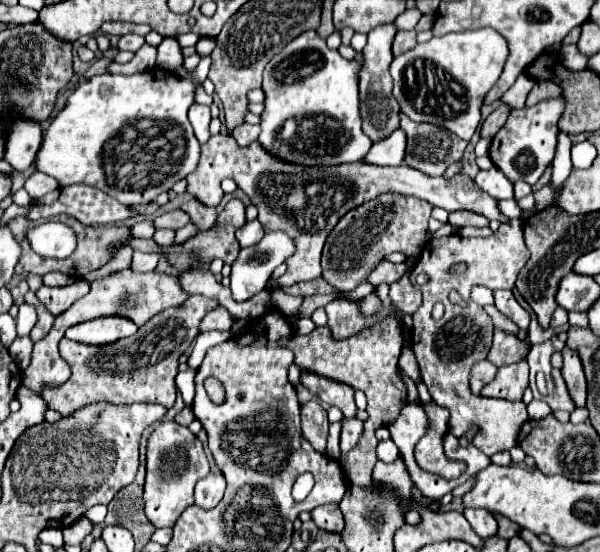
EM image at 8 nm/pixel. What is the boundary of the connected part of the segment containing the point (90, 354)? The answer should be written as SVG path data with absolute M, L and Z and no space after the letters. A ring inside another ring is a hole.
M193 295L185 301L185 305L169 307L149 319L133 337L121 339L113 345L93 347L93 345L79 345L69 339L61 339L59 353L61 359L67 361L71 369L69 381L59 385L57 389L45 389L41 395L47 401L49 409L59 411L61 415L71 415L73 411L99 403L109 401L115 405L129 405L129 403L161 403L163 407L173 407L177 387L177 365L179 357L189 349L193 339L199 335L201 319L219 305L217 299L209 299L203 295Z

